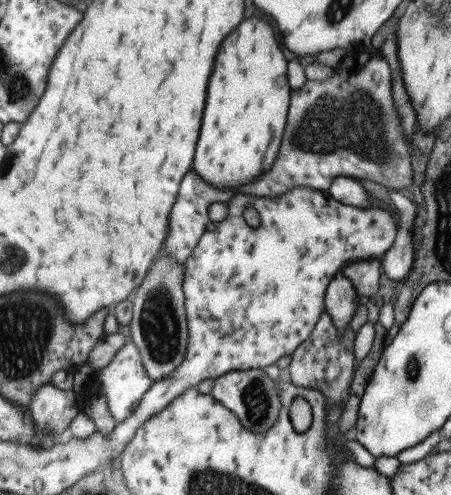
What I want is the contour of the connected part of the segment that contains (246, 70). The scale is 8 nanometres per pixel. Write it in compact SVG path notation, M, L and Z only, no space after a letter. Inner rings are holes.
M245 15L243 24L223 38L207 81L205 112L190 167L202 180L232 189L270 168L288 111L287 63L273 28L259 16Z

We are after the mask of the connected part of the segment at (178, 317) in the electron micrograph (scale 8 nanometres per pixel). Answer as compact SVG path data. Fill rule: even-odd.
M167 253L158 256L153 260L153 264L150 264L143 281L130 297L130 341L139 350L141 365L152 381L167 379L185 358L187 325L182 291L183 272L183 262L169 257Z

